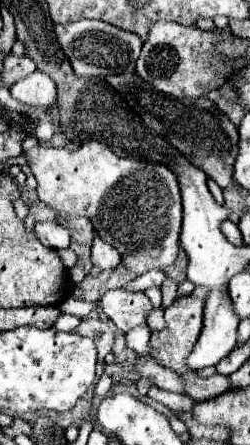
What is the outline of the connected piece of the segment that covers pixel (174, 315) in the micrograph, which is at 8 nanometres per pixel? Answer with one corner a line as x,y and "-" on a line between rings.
193,295
177,297
173,305
165,309
165,329
153,331
151,335
151,355
159,365
173,369
179,375
185,373
185,359
191,353
195,341
199,339
199,333
203,327
203,311
205,311
203,299
197,299

